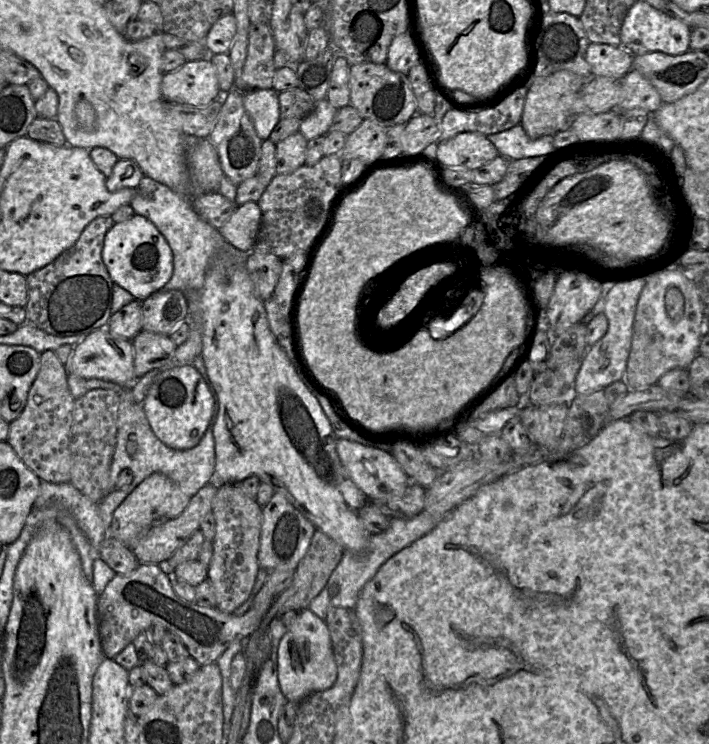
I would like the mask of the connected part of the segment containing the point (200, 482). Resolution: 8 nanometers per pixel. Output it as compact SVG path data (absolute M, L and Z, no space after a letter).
M125 389L120 394L120 405L117 422L117 438L114 455L110 469L110 480L112 485L116 485L119 474L124 469L130 469L133 472L133 481L129 485L130 490L134 490L144 479L153 473L161 473L175 482L179 488L190 498L194 496L201 488L210 483L215 469L215 441L213 436L213 427L217 419L218 403L213 411L209 426L197 446L188 450L175 450L162 443L154 434L149 421L145 415L143 405L135 401L130 389Z

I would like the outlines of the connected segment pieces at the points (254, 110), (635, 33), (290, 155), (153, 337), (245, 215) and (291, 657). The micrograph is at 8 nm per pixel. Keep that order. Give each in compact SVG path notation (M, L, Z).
M255 89L243 93L244 108L249 114L257 135L266 140L280 120L278 92Z
M636 1L623 21L620 37L622 46L633 55L660 51L679 55L690 50L691 28L682 20L665 14L644 1Z
M298 131L276 144L276 173L290 174L305 164L308 140Z
M141 330L132 340L134 374L139 380L147 372L165 368L173 359L176 346L169 336Z
M257 202L238 206L229 220L219 229L223 238L235 248L251 252L261 224L261 209Z
M300 610L278 646L278 681L283 695L290 702L299 703L309 695L333 686L337 674L327 624L311 610Z

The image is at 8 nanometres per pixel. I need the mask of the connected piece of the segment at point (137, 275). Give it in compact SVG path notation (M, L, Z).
M134 214L125 222L115 223L107 232L104 238L102 260L112 281L139 301L145 300L162 289L173 274L173 254L167 241L151 221L138 214Z

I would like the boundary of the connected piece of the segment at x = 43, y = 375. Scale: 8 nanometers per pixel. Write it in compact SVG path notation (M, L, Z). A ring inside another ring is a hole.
M45 351L22 413L9 423L7 443L22 462L41 481L69 483L71 480L70 430L73 422L73 398L67 382L68 373L55 352Z

